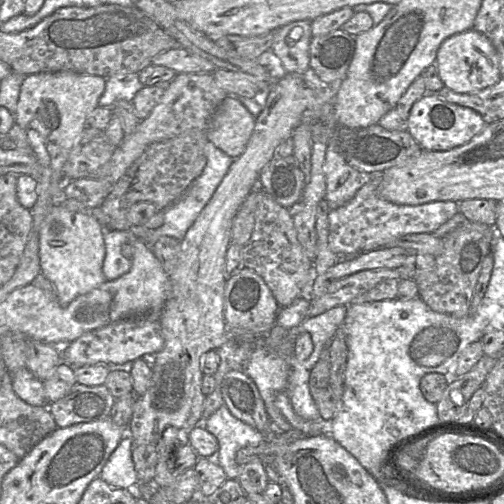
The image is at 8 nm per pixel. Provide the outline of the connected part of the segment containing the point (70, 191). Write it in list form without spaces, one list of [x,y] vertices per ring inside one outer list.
[[[82,178],[70,181],[64,188],[68,199],[76,199],[87,207],[94,209],[100,207],[113,187],[103,178]]]

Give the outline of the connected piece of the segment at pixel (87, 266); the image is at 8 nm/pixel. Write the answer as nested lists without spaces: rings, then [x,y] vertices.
[[[61,205],[53,207],[44,219],[39,231],[41,272],[54,284],[60,306],[66,307],[76,297],[107,281],[103,274],[105,232],[91,214],[72,212]]]

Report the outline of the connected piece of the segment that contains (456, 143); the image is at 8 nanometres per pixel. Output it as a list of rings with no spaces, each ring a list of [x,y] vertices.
[[[426,93],[412,107],[407,131],[424,150],[448,151],[462,146],[485,128],[486,122],[475,110],[441,99],[437,94]]]

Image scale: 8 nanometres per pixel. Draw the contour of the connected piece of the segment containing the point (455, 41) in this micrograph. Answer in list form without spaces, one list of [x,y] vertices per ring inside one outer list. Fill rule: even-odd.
[[[474,29],[444,40],[437,51],[435,65],[444,86],[456,93],[475,93],[496,84],[502,78],[495,47],[485,35]]]

